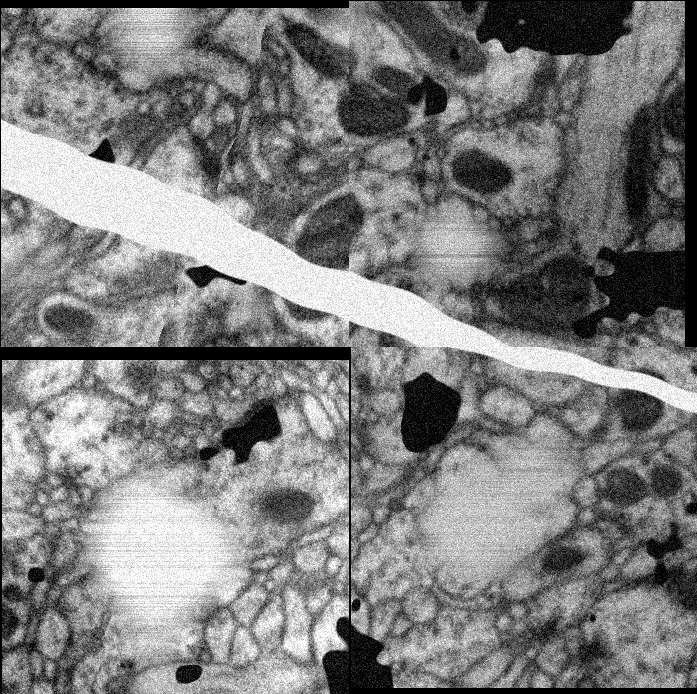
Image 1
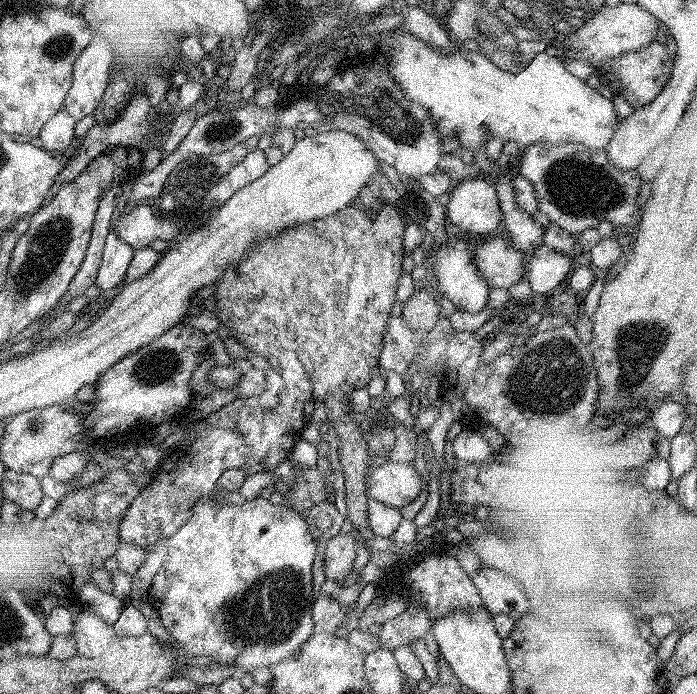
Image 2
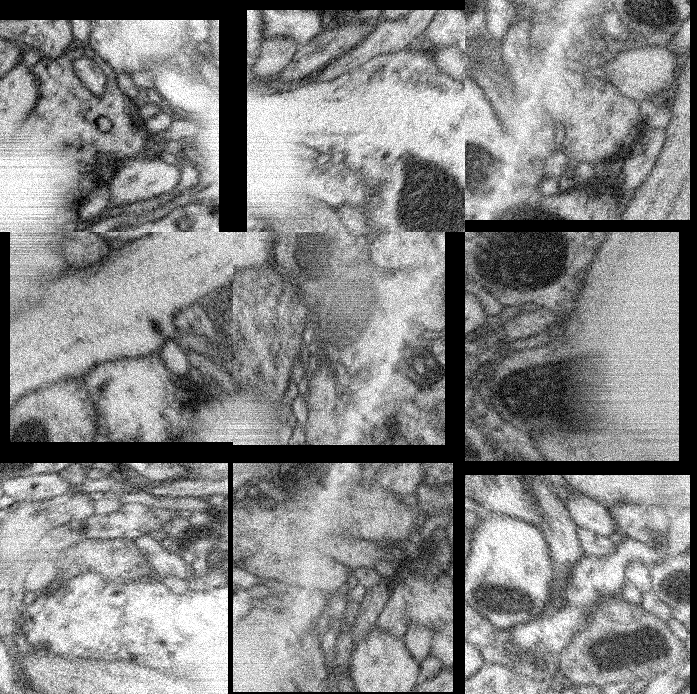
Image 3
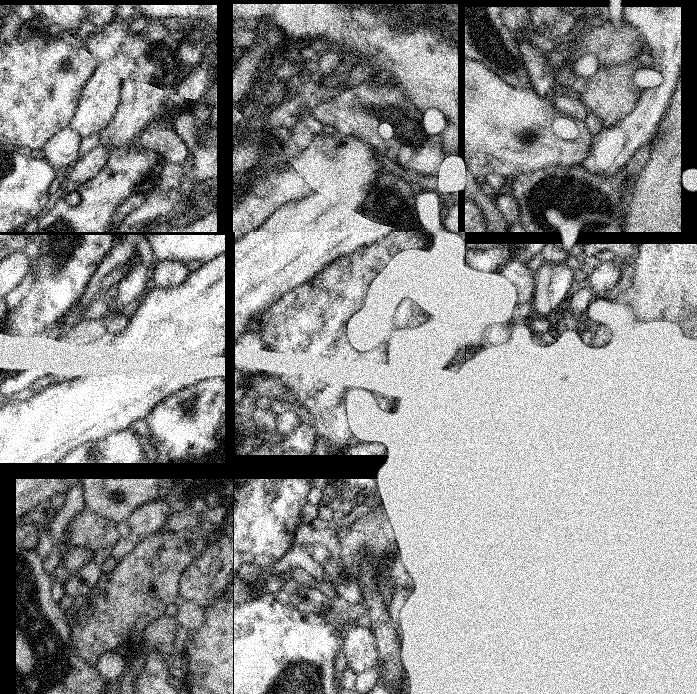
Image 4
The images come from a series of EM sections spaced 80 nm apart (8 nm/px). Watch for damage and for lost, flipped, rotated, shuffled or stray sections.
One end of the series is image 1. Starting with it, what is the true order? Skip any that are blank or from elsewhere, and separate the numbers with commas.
1, 3, 4, 2

